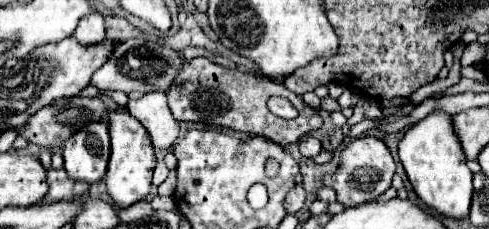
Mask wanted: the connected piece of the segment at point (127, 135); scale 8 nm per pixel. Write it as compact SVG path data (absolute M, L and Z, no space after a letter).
M116 108L108 114L108 130L110 130L110 144L112 144L108 172L106 172L108 194L112 196L118 208L128 208L144 200L150 192L152 172L156 168L154 146L150 142L148 130L126 108Z

